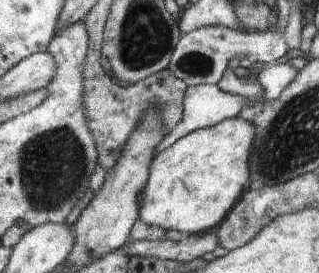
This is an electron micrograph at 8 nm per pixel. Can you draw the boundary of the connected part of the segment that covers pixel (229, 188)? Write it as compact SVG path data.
M232 117L216 125L191 131L177 139L170 147L161 150L150 167L148 181L143 192L144 201L140 204L140 217L146 225L160 229L174 229L184 235L198 235L216 227L233 211L236 201L241 199L244 187L250 181L250 156L256 141L258 127L244 117Z

